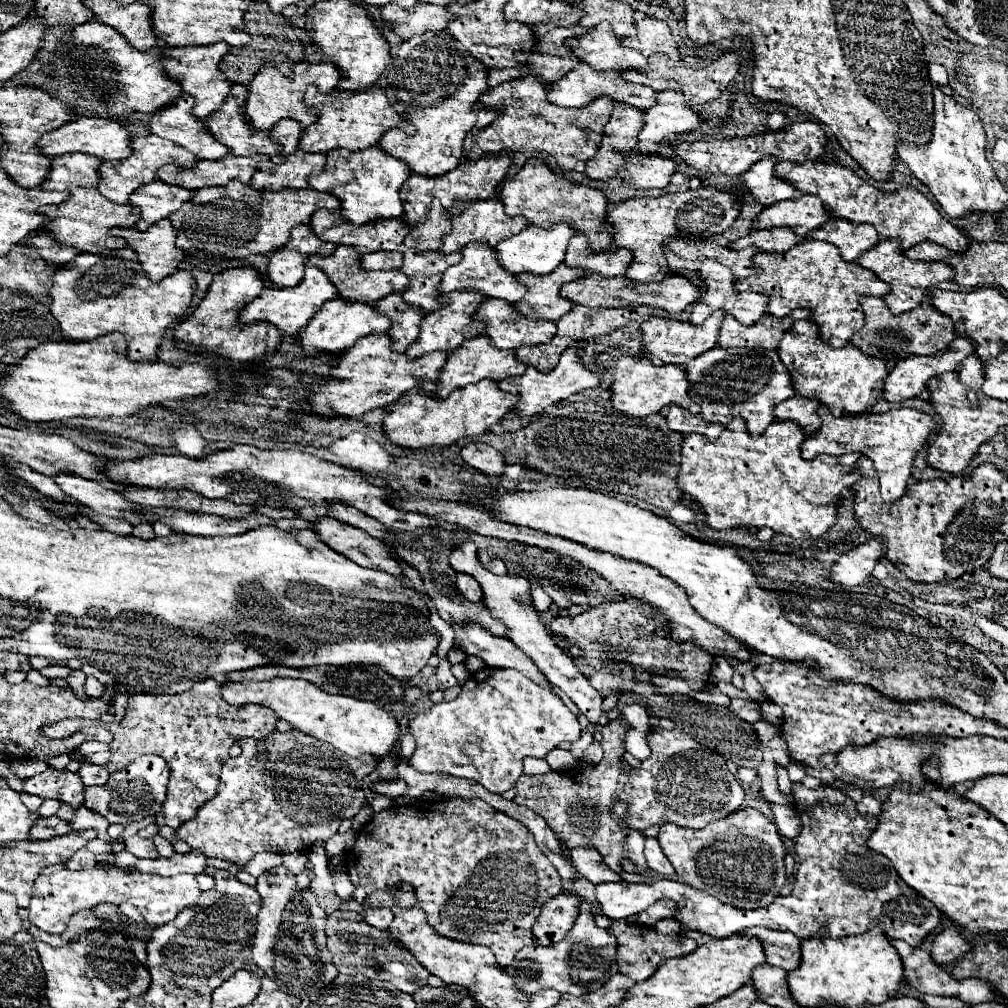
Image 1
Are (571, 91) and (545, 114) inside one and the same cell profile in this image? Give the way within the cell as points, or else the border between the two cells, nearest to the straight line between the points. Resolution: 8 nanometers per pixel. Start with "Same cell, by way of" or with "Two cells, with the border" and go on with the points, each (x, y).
Two cells, with the border (547, 87), (545, 97), (548, 99), (548, 102), (551, 105), (561, 107), (561, 109), (583, 108), (598, 98)

